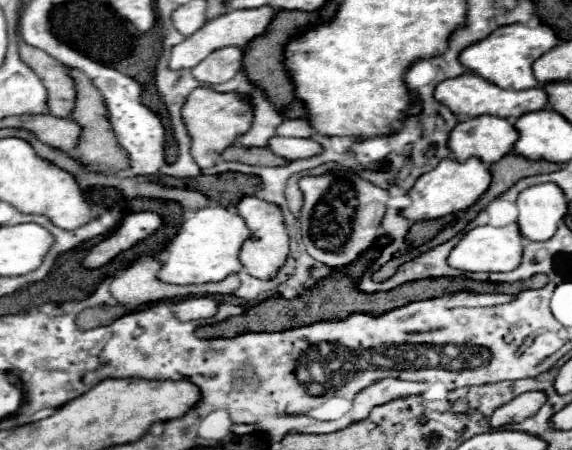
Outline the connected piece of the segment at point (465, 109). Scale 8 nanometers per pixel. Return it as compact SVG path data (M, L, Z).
M462 73L458 77L446 79L436 85L434 99L442 105L446 105L454 115L458 117L478 117L478 115L494 115L494 117L504 117L504 119L518 119L520 115L528 111L538 111L548 107L548 97L544 89L532 87L524 91L514 91L514 89L500 89L498 85L474 75L474 73Z

